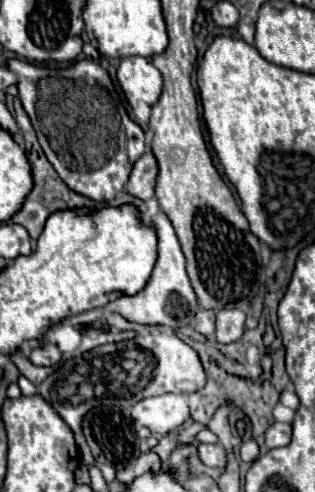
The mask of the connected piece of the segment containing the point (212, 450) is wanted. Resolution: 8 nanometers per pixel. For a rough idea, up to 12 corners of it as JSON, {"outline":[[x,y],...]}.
{"outline":[[198,444],[198,458],[206,466],[226,466],[220,444]]}

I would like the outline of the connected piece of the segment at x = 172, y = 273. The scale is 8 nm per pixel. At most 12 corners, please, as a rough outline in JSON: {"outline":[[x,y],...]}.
{"outline":[[166,214],[158,262],[142,292],[106,310],[128,322],[184,328],[198,312],[186,260]]}

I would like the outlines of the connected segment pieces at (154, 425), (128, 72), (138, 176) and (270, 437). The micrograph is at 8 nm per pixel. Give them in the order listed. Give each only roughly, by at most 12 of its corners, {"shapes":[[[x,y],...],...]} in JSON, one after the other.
{"shapes":[[[184,394],[136,402],[132,418],[168,434],[190,418]],[[152,60],[120,62],[118,82],[130,106],[152,106],[162,74]],[[152,152],[136,160],[126,190],[154,196],[158,162]],[[274,422],[266,430],[266,446],[290,444],[292,426]]]}

